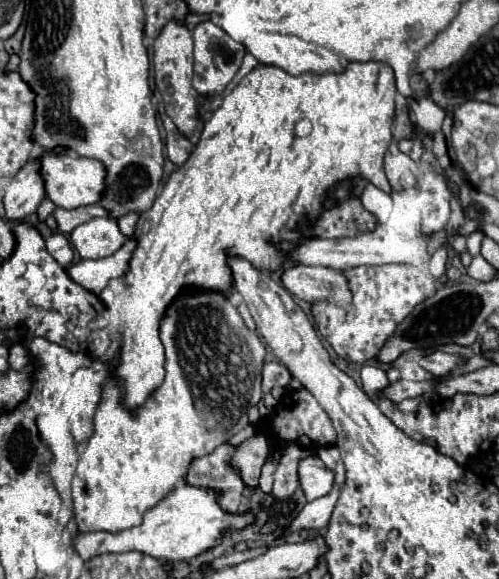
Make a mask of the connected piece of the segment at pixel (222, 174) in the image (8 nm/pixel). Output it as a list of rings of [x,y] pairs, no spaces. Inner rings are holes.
[[[370,61],[370,63],[348,63],[346,65],[346,71],[342,73],[342,75],[300,75],[300,77],[292,77],[292,75],[286,75],[286,71],[282,71],[280,67],[266,67],[266,65],[258,65],[252,73],[248,73],[230,93],[228,93],[228,97],[224,97],[224,101],[222,101],[222,105],[206,119],[206,123],[204,123],[204,131],[202,131],[202,135],[200,135],[200,141],[198,141],[198,145],[194,147],[194,151],[190,153],[190,157],[188,157],[188,161],[178,169],[178,171],[174,171],[172,175],[170,175],[170,179],[168,179],[168,183],[164,185],[164,189],[162,189],[162,193],[156,197],[156,201],[154,201],[154,205],[152,205],[152,209],[148,209],[140,214],[139,219],[145,219],[143,224],[141,225],[141,237],[140,237],[140,227],[136,227],[136,231],[134,231],[134,235],[132,235],[132,239],[136,241],[136,249],[134,249],[134,253],[132,253],[132,257],[130,257],[130,263],[128,263],[128,267],[130,267],[130,271],[126,271],[122,277],[120,277],[120,287],[122,289],[118,289],[118,295],[116,295],[116,307],[109,307],[109,301],[102,301],[102,305],[104,305],[104,317],[106,317],[106,321],[108,321],[108,335],[110,335],[110,349],[108,349],[108,353],[104,355],[104,357],[92,357],[92,355],[88,355],[91,359],[91,363],[87,363],[86,366],[78,367],[74,373],[72,373],[72,377],[68,377],[68,379],[54,379],[46,369],[44,369],[44,365],[40,363],[40,359],[36,359],[36,363],[32,363],[34,365],[34,375],[36,375],[36,369],[42,369],[42,403],[44,403],[44,413],[40,413],[40,415],[64,415],[66,419],[70,419],[70,425],[72,425],[72,435],[74,435],[74,441],[76,443],[82,443],[82,441],[86,441],[86,439],[90,439],[92,437],[92,431],[94,431],[94,423],[92,423],[92,419],[94,419],[94,413],[96,413],[96,407],[98,407],[98,403],[100,403],[100,397],[102,397],[102,385],[104,383],[108,383],[108,381],[112,381],[112,379],[116,379],[118,381],[118,385],[120,385],[120,389],[122,389],[122,405],[126,407],[126,409],[130,409],[130,411],[136,411],[138,407],[142,407],[148,399],[150,399],[150,395],[162,385],[162,381],[164,381],[164,375],[166,375],[166,371],[164,371],[164,347],[162,347],[162,341],[160,341],[160,319],[164,317],[164,313],[166,313],[166,309],[168,309],[168,305],[174,301],[174,297],[182,291],[182,289],[200,289],[200,291],[218,291],[218,293],[222,293],[224,297],[230,297],[232,295],[232,291],[230,291],[230,287],[232,287],[232,269],[226,265],[226,257],[242,257],[242,259],[246,259],[246,261],[250,261],[256,269],[264,269],[264,271],[278,271],[278,269],[282,269],[284,267],[284,263],[288,263],[288,255],[278,247],[278,243],[282,243],[282,241],[288,241],[288,243],[296,243],[296,241],[302,241],[302,239],[306,239],[304,235],[302,235],[302,231],[298,231],[298,227],[302,225],[302,223],[314,223],[318,217],[320,217],[320,213],[324,211],[324,201],[328,199],[328,191],[334,191],[336,187],[338,187],[338,183],[340,181],[346,181],[346,179],[356,179],[356,177],[364,177],[364,179],[368,179],[370,183],[374,183],[376,187],[380,187],[382,191],[386,191],[386,193],[390,193],[390,183],[388,183],[388,179],[386,179],[386,175],[384,175],[384,169],[382,169],[382,161],[384,161],[384,153],[386,153],[386,149],[388,149],[388,145],[390,145],[390,141],[392,141],[392,117],[394,117],[394,97],[396,97],[396,87],[394,87],[394,71],[390,71],[390,67],[386,67],[386,63],[374,63],[374,61]],[[120,350],[120,355],[118,355],[118,365],[116,367],[110,367],[109,362],[116,356],[117,352]]]

